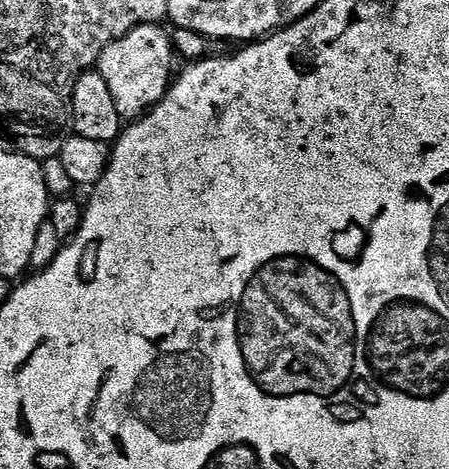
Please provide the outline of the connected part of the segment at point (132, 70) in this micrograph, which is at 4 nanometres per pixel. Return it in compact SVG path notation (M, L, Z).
M142 27L132 29L123 39L115 39L107 51L103 51L99 62L99 72L103 79L107 79L107 88L111 91L111 96L115 98L115 107L119 115L129 123L137 120L138 117L144 117L154 105L158 105L163 99L163 95L169 90L171 78L174 76L173 57L175 50L173 42L168 32L164 33L161 27Z

